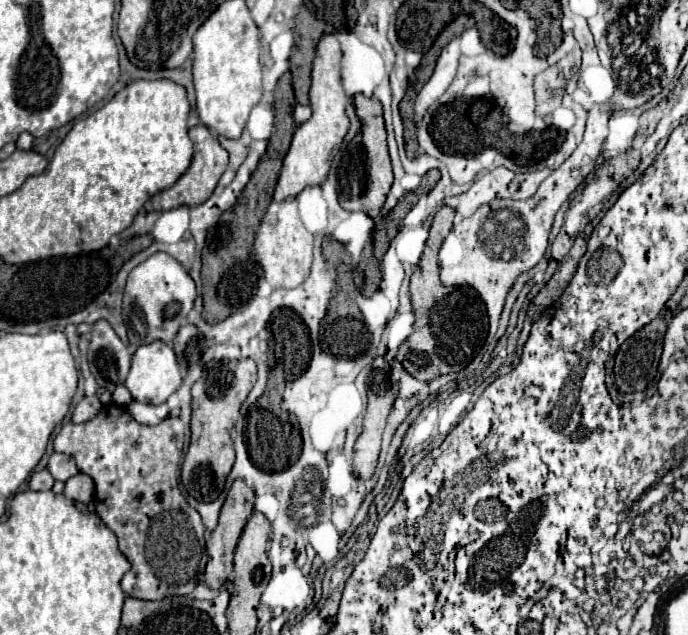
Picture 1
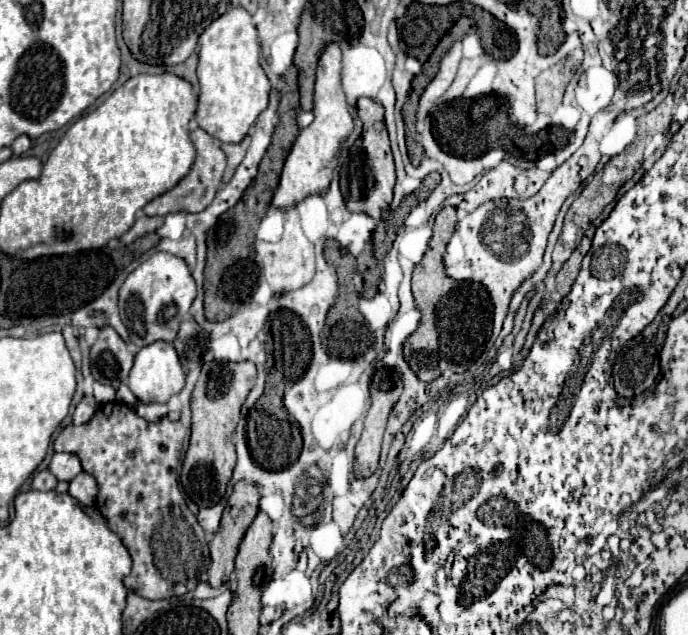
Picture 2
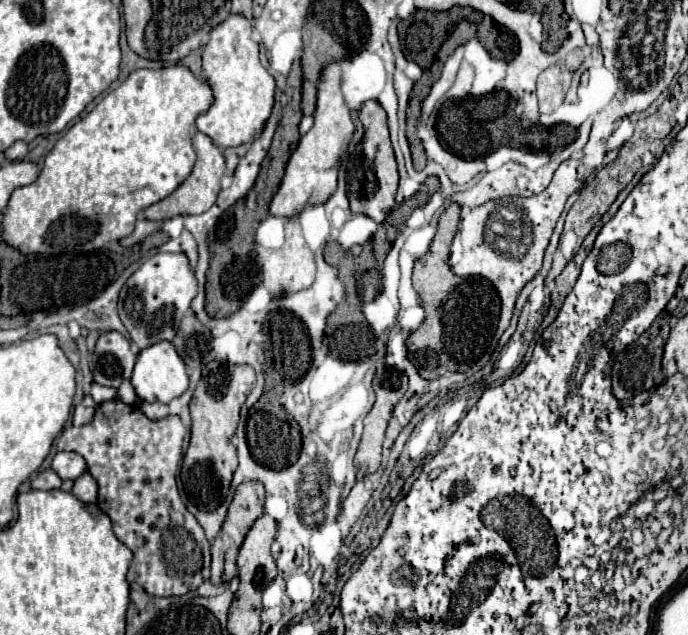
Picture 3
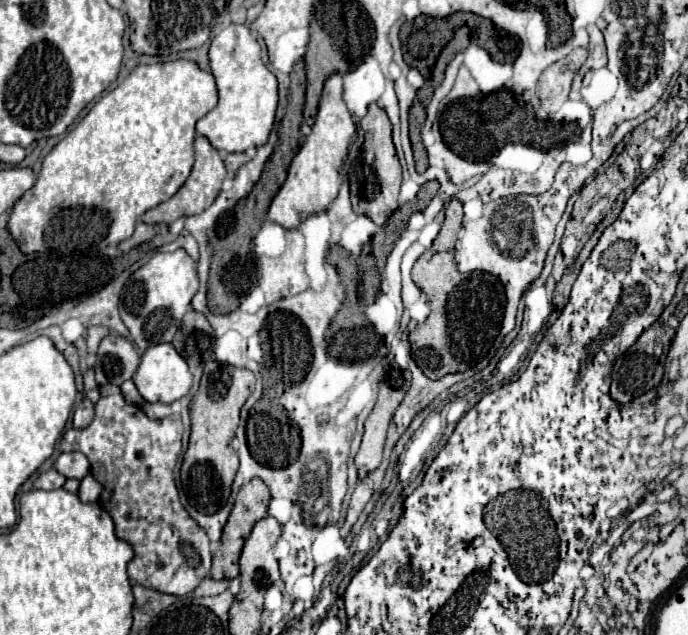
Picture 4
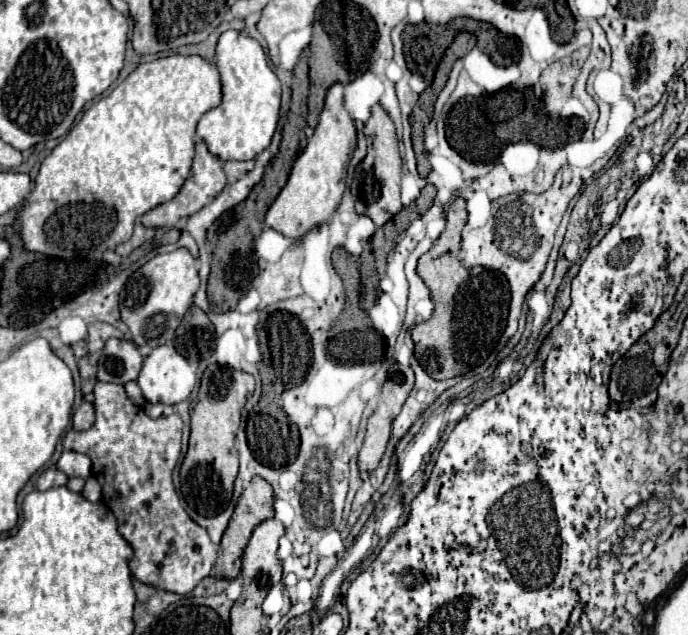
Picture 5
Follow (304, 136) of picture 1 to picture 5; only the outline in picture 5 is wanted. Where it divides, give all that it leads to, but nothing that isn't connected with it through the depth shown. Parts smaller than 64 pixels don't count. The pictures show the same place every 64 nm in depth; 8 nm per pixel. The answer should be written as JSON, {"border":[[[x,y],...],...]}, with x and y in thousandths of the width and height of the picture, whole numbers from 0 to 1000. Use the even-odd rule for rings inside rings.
{"border":[[[485,129],[474,145],[474,161],[465,176],[462,198],[456,202],[453,217],[448,217],[445,233],[427,252],[416,293],[410,296],[410,302],[387,334],[387,356],[430,378],[439,375],[453,356],[477,350],[488,324],[494,321],[503,293],[500,287],[503,261],[509,255],[515,230],[517,230],[517,198],[506,183],[506,173],[500,170],[497,132]]]}

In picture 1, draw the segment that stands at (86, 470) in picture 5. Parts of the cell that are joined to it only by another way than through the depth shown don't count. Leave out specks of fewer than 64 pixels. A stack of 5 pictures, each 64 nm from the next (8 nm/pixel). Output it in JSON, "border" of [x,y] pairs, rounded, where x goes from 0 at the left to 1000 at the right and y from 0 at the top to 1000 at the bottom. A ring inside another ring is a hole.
{"border":[[[78,712],[70,724],[70,743],[78,750],[78,756],[96,759],[102,750],[108,750],[113,743],[113,737],[110,737],[110,728],[105,724],[105,718]]]}

